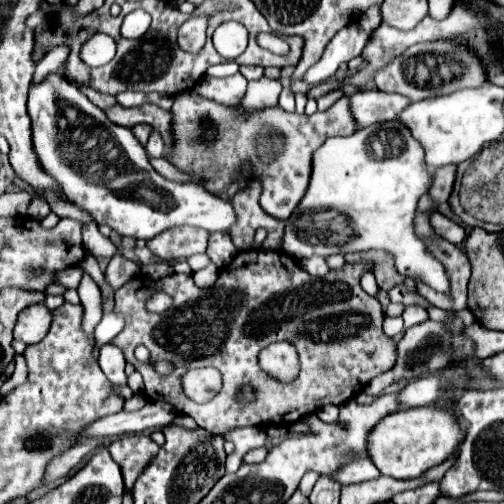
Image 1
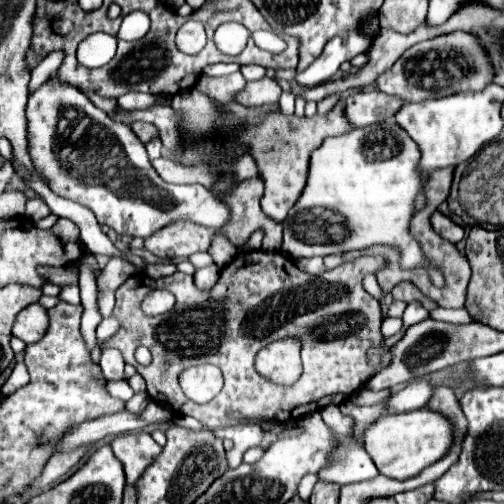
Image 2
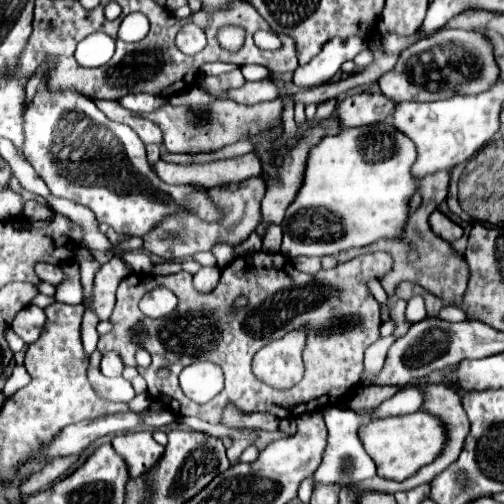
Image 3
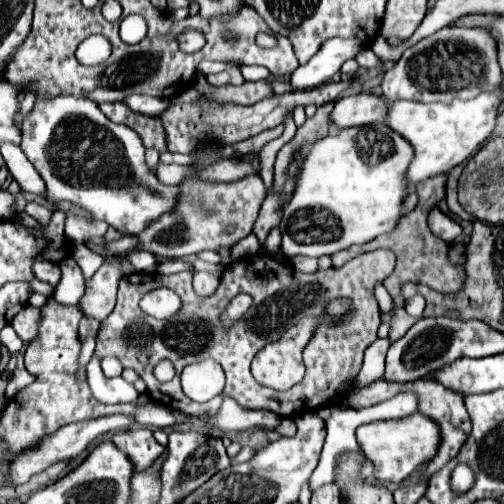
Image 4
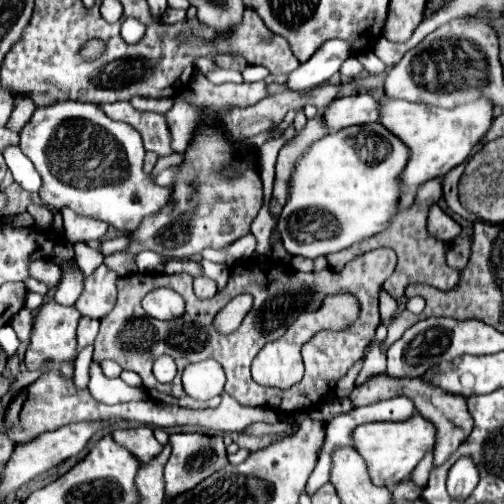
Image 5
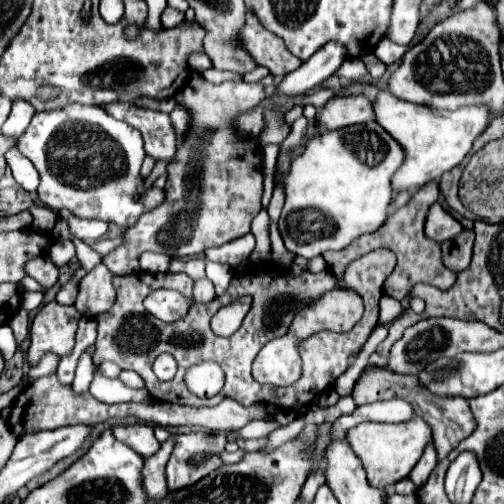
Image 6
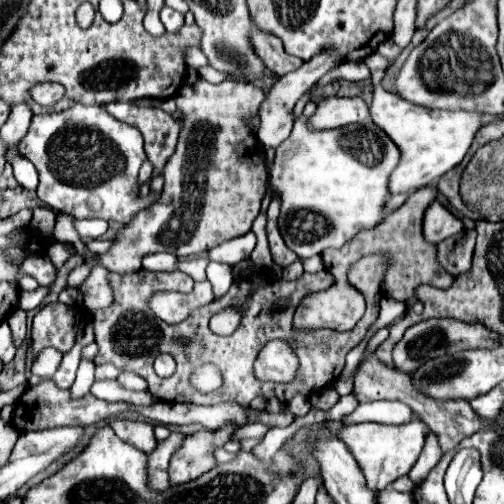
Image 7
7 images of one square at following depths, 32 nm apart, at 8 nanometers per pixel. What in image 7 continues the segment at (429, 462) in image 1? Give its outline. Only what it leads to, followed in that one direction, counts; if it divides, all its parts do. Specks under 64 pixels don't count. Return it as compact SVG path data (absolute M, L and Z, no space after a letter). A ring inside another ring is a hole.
M414 418L408 424L400 424L400 426L372 424L372 422L346 426L346 428L340 428L338 438L344 440L346 446L352 450L354 458L358 460L358 464L366 476L368 488L380 490L410 472L410 468L416 464L416 460L424 448L428 432L430 432L430 428L420 418Z

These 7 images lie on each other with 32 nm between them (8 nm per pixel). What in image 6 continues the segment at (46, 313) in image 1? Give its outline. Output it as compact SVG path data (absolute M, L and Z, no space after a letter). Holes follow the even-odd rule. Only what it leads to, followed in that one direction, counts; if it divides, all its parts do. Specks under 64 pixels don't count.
M20 308L20 310L10 318L8 324L10 324L10 328L14 330L16 340L22 342L22 340L28 336L28 330L30 330L30 316L28 316L28 312L26 312L24 308Z

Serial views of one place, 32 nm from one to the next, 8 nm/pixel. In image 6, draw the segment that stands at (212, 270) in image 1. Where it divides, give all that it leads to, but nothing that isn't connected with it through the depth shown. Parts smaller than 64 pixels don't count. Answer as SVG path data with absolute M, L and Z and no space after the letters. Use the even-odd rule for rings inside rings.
M202 278L202 280L194 282L194 300L208 302L208 300L212 300L212 296L216 296L214 294L214 284L208 278Z

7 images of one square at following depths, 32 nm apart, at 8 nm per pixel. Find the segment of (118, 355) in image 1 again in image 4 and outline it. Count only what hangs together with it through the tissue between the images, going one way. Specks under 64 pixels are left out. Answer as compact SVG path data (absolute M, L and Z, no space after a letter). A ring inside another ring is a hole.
M106 356L102 358L102 372L106 376L120 376L122 374L122 364L116 356Z

